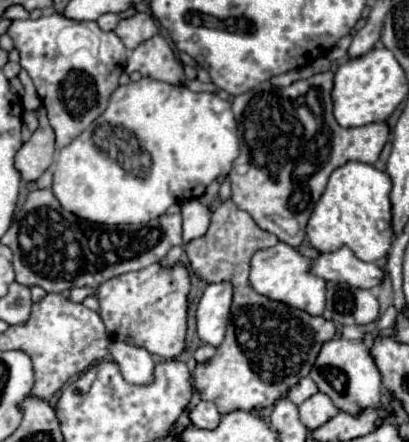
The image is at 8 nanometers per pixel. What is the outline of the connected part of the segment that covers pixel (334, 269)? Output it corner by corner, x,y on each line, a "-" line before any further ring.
341,247
331,253
319,253
311,261
309,271
325,281
347,283
359,289
377,287
383,279
383,271
375,263
359,261
349,247

